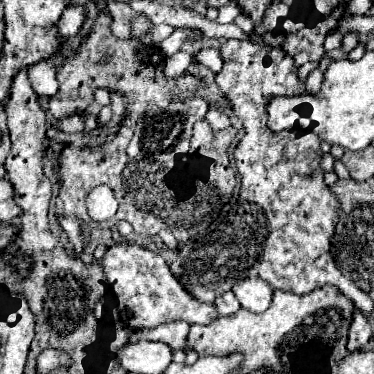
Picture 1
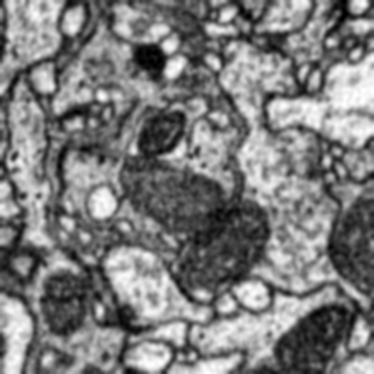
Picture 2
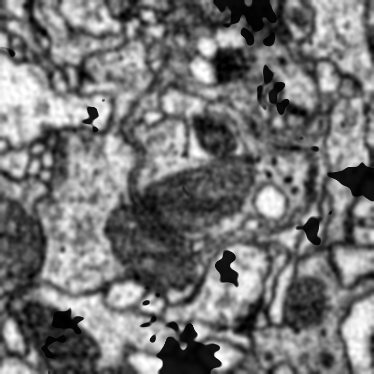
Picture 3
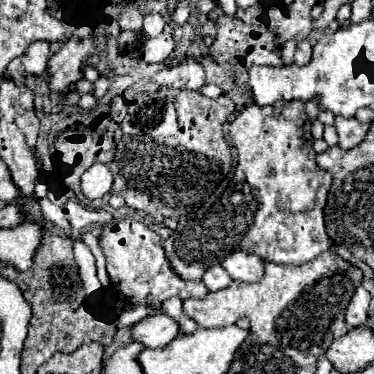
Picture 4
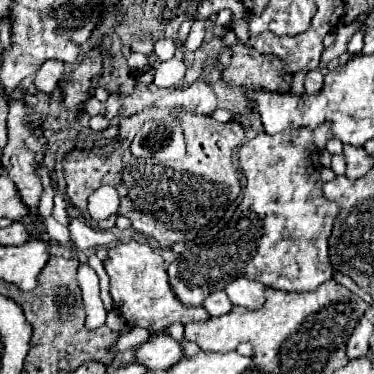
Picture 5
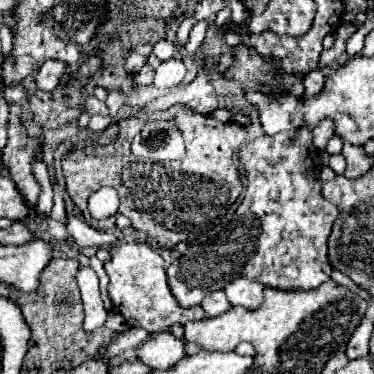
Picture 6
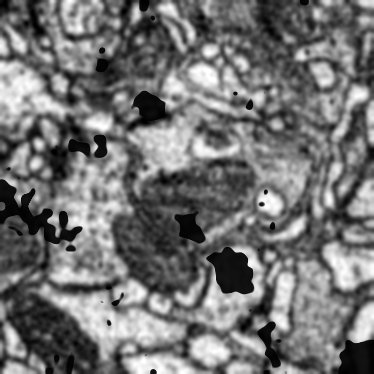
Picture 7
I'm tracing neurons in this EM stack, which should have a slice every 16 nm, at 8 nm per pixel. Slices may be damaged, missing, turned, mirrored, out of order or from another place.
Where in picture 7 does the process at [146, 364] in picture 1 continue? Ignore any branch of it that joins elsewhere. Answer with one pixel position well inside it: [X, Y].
[206, 349]

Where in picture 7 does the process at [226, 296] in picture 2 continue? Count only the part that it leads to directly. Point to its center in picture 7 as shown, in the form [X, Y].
[157, 304]

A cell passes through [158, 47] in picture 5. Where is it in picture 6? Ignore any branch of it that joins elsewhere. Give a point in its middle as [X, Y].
[165, 50]

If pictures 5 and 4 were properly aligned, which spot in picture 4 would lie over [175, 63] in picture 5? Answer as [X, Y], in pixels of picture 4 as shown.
[163, 39]

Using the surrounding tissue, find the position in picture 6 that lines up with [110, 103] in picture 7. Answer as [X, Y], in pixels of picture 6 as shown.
[263, 103]

